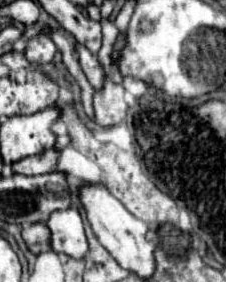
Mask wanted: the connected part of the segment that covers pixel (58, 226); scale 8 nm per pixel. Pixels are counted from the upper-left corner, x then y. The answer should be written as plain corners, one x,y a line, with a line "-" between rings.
69,207
65,211
55,211
49,217
47,227
51,229
51,247
57,253
65,253
75,259
87,255
89,243
85,237
83,219
75,207

